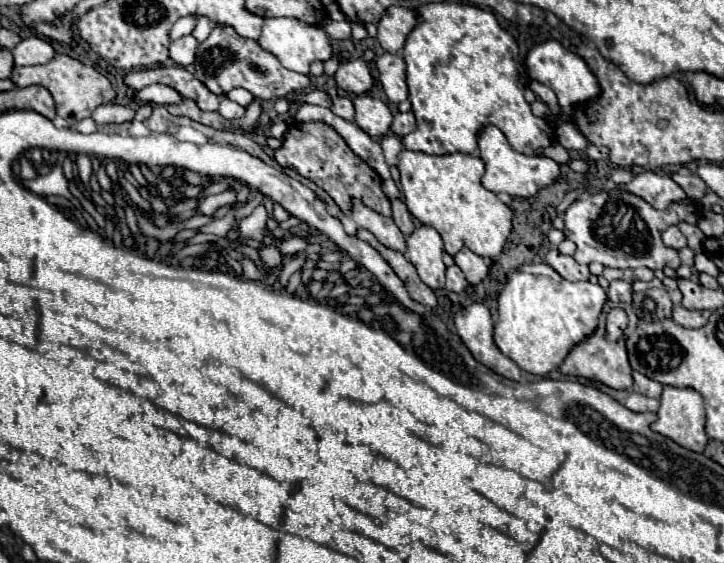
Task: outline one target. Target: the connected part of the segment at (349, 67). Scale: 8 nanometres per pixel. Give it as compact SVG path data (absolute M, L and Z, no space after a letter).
M366 52L364 60L348 60L348 62L340 62L338 70L336 70L336 84L340 90L348 92L348 94L366 94L374 80L370 74L370 66L368 62L374 58L374 52Z

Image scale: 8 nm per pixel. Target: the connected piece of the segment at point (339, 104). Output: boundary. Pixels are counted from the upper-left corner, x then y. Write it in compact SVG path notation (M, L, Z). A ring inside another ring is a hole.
M340 96L340 98L334 100L332 112L334 112L336 116L348 120L348 122L354 122L354 104L352 104L352 100L346 98L346 96Z

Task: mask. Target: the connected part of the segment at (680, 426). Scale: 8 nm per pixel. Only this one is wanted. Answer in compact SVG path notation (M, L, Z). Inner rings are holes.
M666 386L656 416L656 422L650 424L652 432L658 432L692 452L704 450L708 440L704 432L704 404L696 390Z

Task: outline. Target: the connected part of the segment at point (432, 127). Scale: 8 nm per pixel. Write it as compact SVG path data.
M440 2L420 6L418 14L422 14L422 20L410 32L404 46L404 60L408 66L406 82L410 88L408 100L418 122L416 130L402 138L402 144L408 150L418 150L424 154L474 154L478 150L480 128L488 124L500 128L510 146L522 154L536 154L556 142L556 128L548 120L536 118L530 104L524 100L524 88L528 84L526 66L520 60L516 40L500 28L492 12L472 4Z

